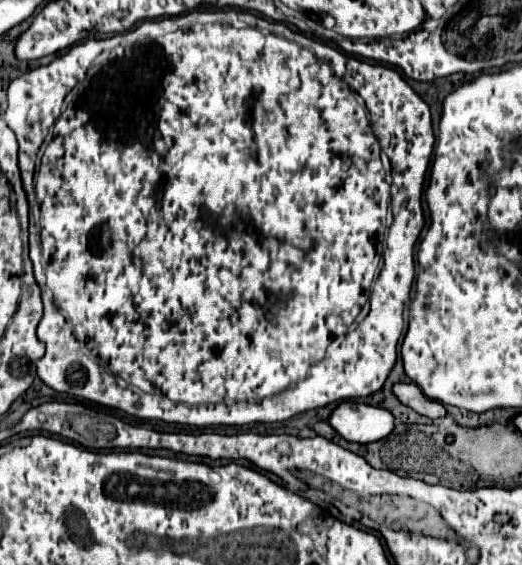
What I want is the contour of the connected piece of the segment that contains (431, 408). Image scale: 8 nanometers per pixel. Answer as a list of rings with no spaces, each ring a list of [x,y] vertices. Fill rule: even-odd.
[[[393,384],[393,394],[397,396],[399,402],[403,402],[405,406],[413,408],[415,412],[423,414],[423,416],[429,416],[429,418],[439,418],[439,416],[445,416],[445,408],[443,404],[439,402],[433,402],[429,398],[423,396],[423,392],[415,386],[415,384]]]

